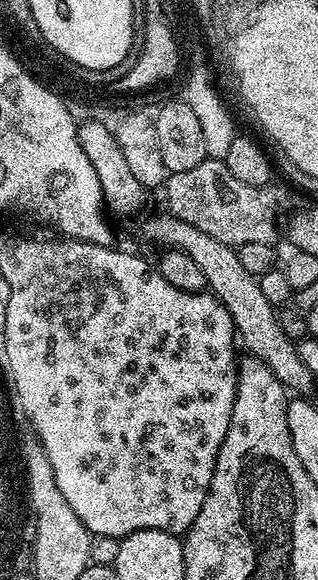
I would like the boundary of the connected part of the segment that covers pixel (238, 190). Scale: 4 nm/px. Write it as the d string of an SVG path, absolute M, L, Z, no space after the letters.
M208 159L197 163L197 167L189 171L172 173L166 178L166 189L166 208L174 217L193 223L193 227L205 231L205 235L213 235L213 239L221 239L221 243L226 245L275 245L275 236L281 233L279 197L274 193L274 188L241 183L241 179L236 179L233 171L229 171L226 160Z

